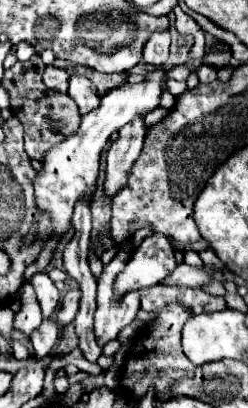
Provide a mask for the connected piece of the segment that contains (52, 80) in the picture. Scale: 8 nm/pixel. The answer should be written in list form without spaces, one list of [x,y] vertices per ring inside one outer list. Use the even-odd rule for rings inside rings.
[[[46,66],[44,72],[44,84],[56,92],[66,92],[68,90],[68,80],[70,74],[64,68],[56,68],[56,66]]]

